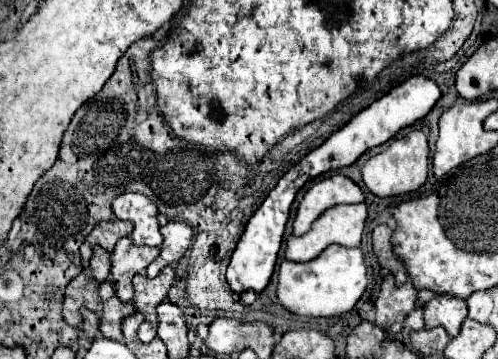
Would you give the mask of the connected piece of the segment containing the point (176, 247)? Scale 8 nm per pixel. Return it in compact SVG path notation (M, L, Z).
M174 220L174 222L168 222L166 226L162 226L160 230L162 230L164 242L160 246L158 258L146 268L148 278L154 278L164 266L178 262L194 242L194 232L186 222Z

